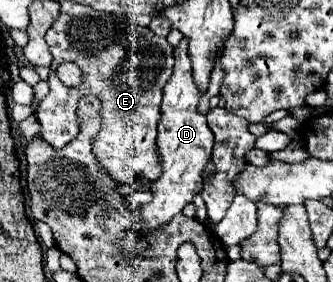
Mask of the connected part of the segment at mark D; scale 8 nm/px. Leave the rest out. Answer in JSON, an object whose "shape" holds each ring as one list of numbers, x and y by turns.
{"shape":[[184,37,178,47,174,47,174,73,164,85,162,99,162,119,158,125,158,149,162,157,162,175,152,183,154,199,148,205,142,205,142,217,148,221,148,227,160,227,174,215,178,215,186,203,194,199,194,195,202,189,202,173,210,163,214,149,214,133,206,123,206,115,198,111,200,99,206,95,198,89,192,77,192,65,188,57,188,39]]}

